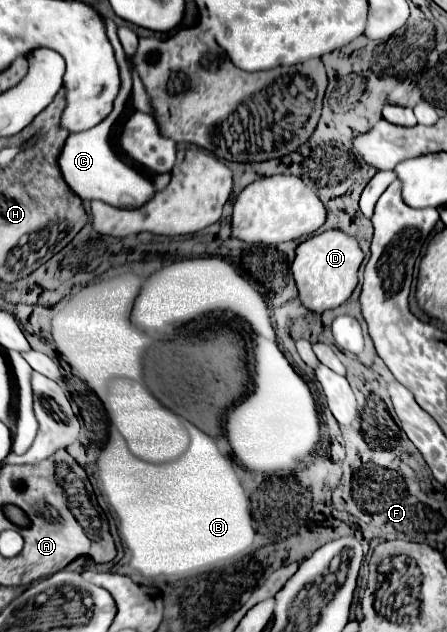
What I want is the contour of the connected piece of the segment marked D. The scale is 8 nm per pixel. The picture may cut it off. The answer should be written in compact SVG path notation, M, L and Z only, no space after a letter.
M331 229L301 241L295 249L295 261L291 265L301 303L315 313L323 313L325 309L333 309L345 303L357 285L357 269L361 261L363 251L359 249L357 241L343 231Z

